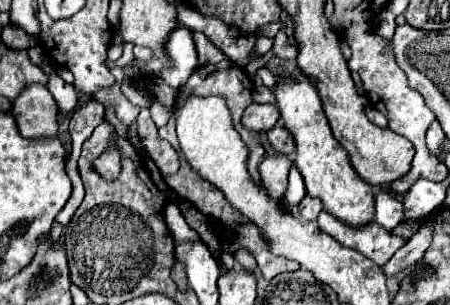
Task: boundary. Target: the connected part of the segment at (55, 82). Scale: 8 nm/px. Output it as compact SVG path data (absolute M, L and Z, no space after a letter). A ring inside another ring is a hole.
M48 72L48 82L46 88L50 90L50 94L54 96L58 110L62 114L70 114L76 108L76 92L72 84L66 84L60 76L56 76L54 72Z

